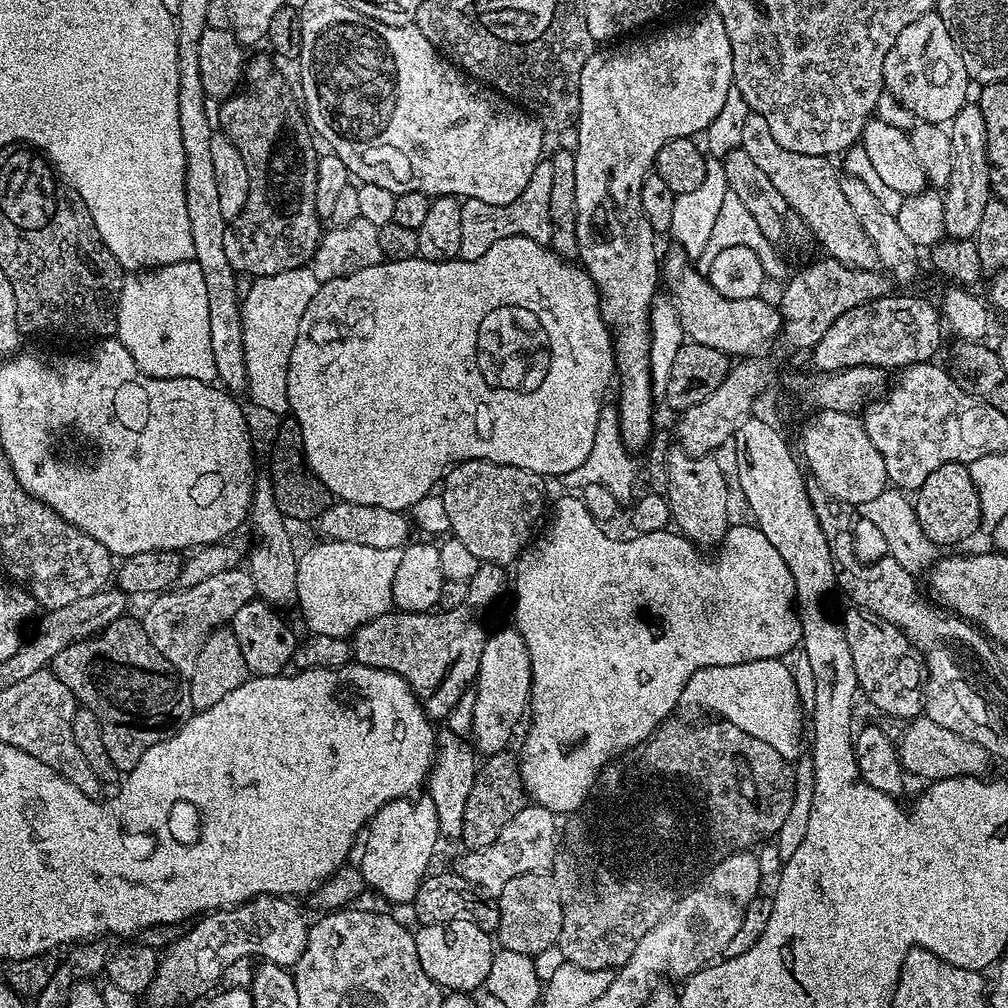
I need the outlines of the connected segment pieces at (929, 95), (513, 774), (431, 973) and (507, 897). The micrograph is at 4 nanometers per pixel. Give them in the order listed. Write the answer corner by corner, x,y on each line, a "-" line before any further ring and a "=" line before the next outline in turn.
927,12
922,18
918,18
918,22
910,22
910,26
906,26
902,34
898,34
894,46
890,46
890,54
886,54
884,86
889,97
892,95
906,111
916,115
917,121
926,124
947,125
958,114
958,110
962,110
962,106
969,103
970,81
966,66
962,66
962,58
958,54
954,38
946,22
942,22
939,12
=
511,751
494,752
488,760
479,765
476,770
474,784
470,789
470,798
466,798
466,810
462,814
462,830
459,839
464,840
464,848
475,850
490,846
506,826
523,810
526,803
524,783
520,777
520,762
=
455,919
453,922
421,925
414,938
422,970
441,989
470,994
485,985
496,953
491,933
469,919
=
548,872
518,874
518,878
510,878
510,882
502,886
498,897
500,917
494,933
501,949
536,958
539,952
559,941
564,901
561,889
550,877

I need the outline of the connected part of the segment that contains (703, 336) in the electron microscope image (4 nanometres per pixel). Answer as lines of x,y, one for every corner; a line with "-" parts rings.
675,254
662,262
663,283
672,284
670,299
676,305
684,335
693,344
710,346
725,352
730,358
747,358
765,351
764,347
782,332
779,307
767,304
764,298
738,298
730,300
718,294
707,275
695,272
683,255

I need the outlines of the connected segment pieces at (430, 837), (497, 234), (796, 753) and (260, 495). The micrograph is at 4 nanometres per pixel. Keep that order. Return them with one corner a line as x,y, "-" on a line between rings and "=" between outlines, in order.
429,796
416,799
405,798
381,804
377,814
369,820
362,858
358,861
365,885
404,906
416,899
421,882
429,873
428,864
438,840
442,838
435,802
=
541,159
534,170
526,190
506,206
490,206
486,202
465,199
460,205
462,210
462,246
459,259
473,260
482,258
494,242
511,236
525,236
534,242
548,246
552,243
552,224
550,218
550,189
554,183
554,170
551,159
=
783,659
779,660
755,660
754,662
742,662
738,666
706,666
698,670
686,682
684,692
680,695
680,704
689,704
692,708
705,708
712,712
713,717
730,722
738,726
750,738
759,738
761,742
766,742
766,746
771,746
773,750
778,750
782,759
795,762
802,755
800,749
800,739
806,736
806,712
800,709
802,699
798,694
798,687
792,677
792,669
=
260,474
256,477
256,486
252,490
252,506
250,509
250,524
252,520
252,528
256,531
256,549
252,552
248,564
246,560
247,571
252,574
252,581
256,587
256,595
261,600
265,600
277,610
284,610
287,604
290,606
296,604
296,591
298,590
298,548
292,545
292,536
288,533
290,527
289,521
282,514
282,510
278,510
278,502
274,498
274,490
272,489
272,481
267,475

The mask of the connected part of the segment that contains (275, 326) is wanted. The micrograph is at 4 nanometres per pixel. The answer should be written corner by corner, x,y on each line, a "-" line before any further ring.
311,267
282,270
282,274
257,276
242,296
242,346
246,358
247,399
250,398
264,412
280,418
288,412
286,378
290,358
294,354
294,342
298,338
298,325
306,306
318,294
321,281
314,278

